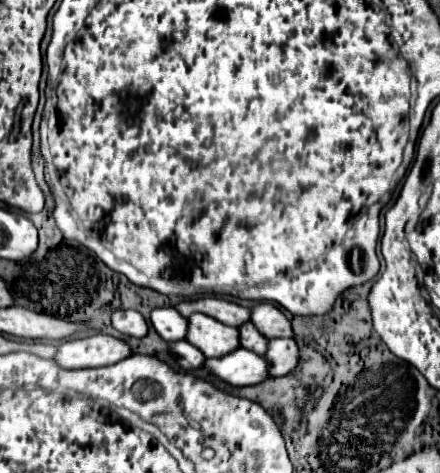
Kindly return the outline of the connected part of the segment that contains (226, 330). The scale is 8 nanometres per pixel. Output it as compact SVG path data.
M192 313L188 317L188 343L198 347L206 357L228 355L238 349L238 329L224 325L208 315Z

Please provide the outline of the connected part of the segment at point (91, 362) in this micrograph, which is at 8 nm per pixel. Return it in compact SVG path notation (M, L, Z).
M92 335L86 339L64 341L54 361L64 369L86 369L86 367L104 367L114 365L120 359L130 355L130 347L110 335Z

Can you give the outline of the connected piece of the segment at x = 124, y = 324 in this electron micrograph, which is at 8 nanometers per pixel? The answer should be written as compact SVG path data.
M114 311L112 327L130 337L144 337L148 331L148 325L138 311Z

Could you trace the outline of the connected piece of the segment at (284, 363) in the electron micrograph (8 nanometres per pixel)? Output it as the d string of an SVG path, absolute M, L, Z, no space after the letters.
M270 339L264 359L268 361L270 377L288 375L298 363L298 347L294 339Z

